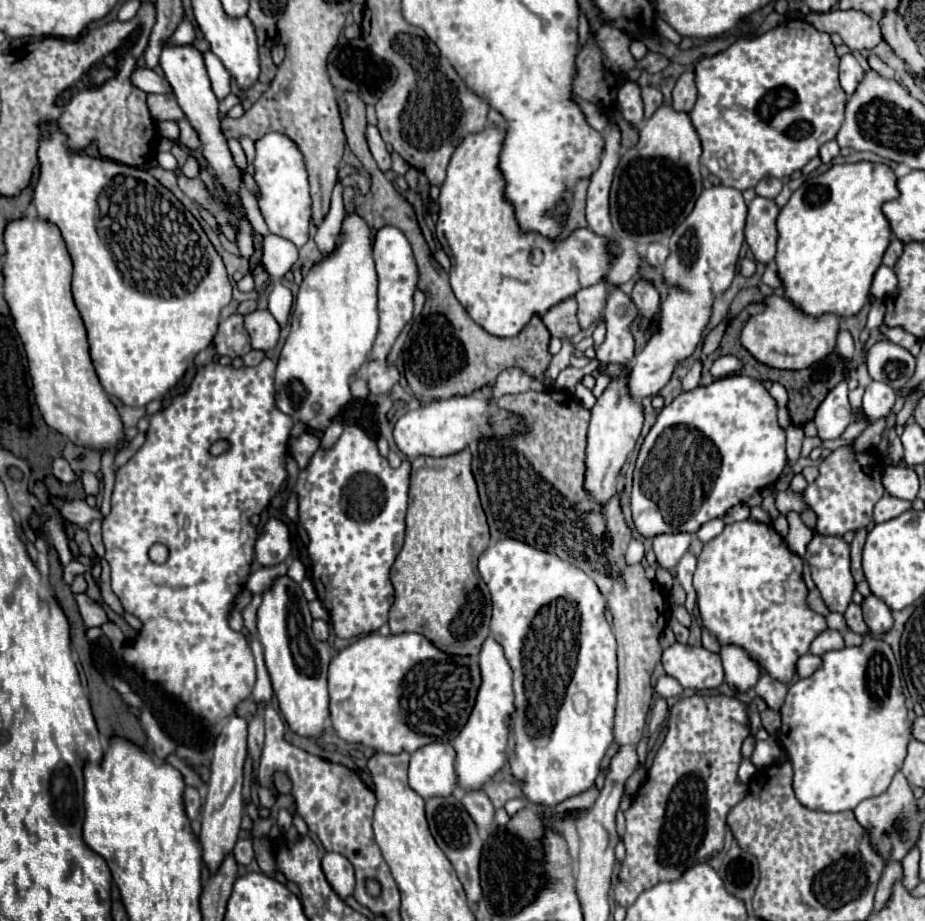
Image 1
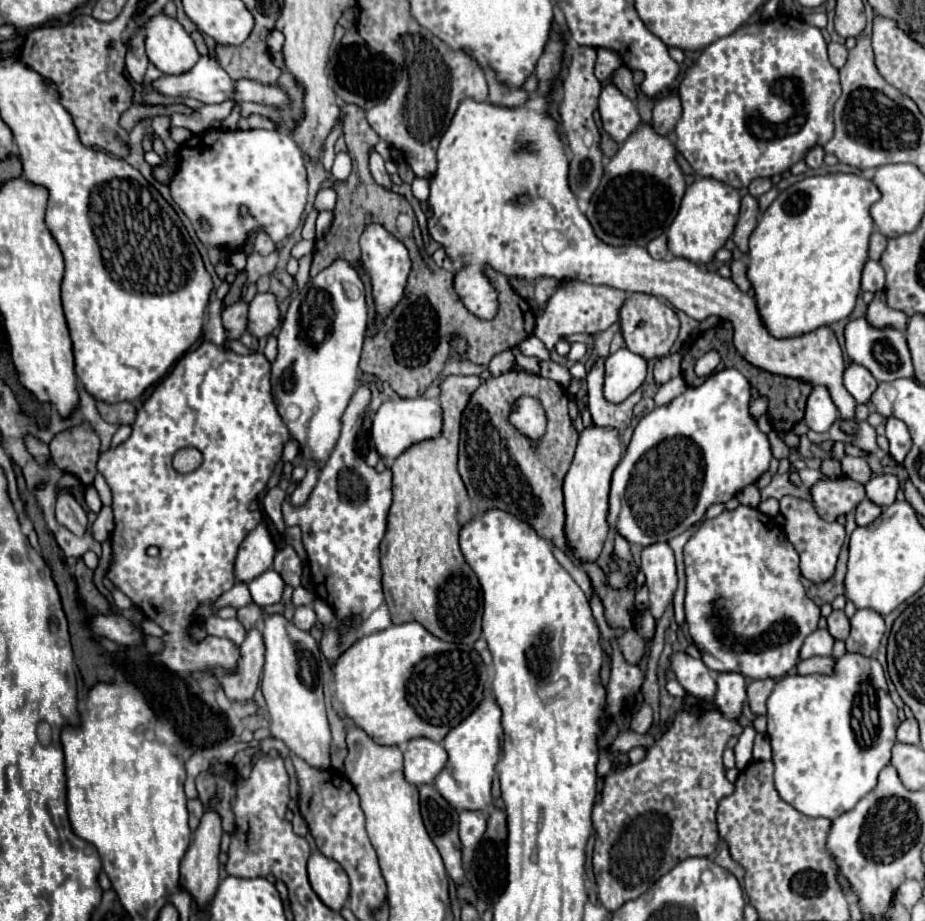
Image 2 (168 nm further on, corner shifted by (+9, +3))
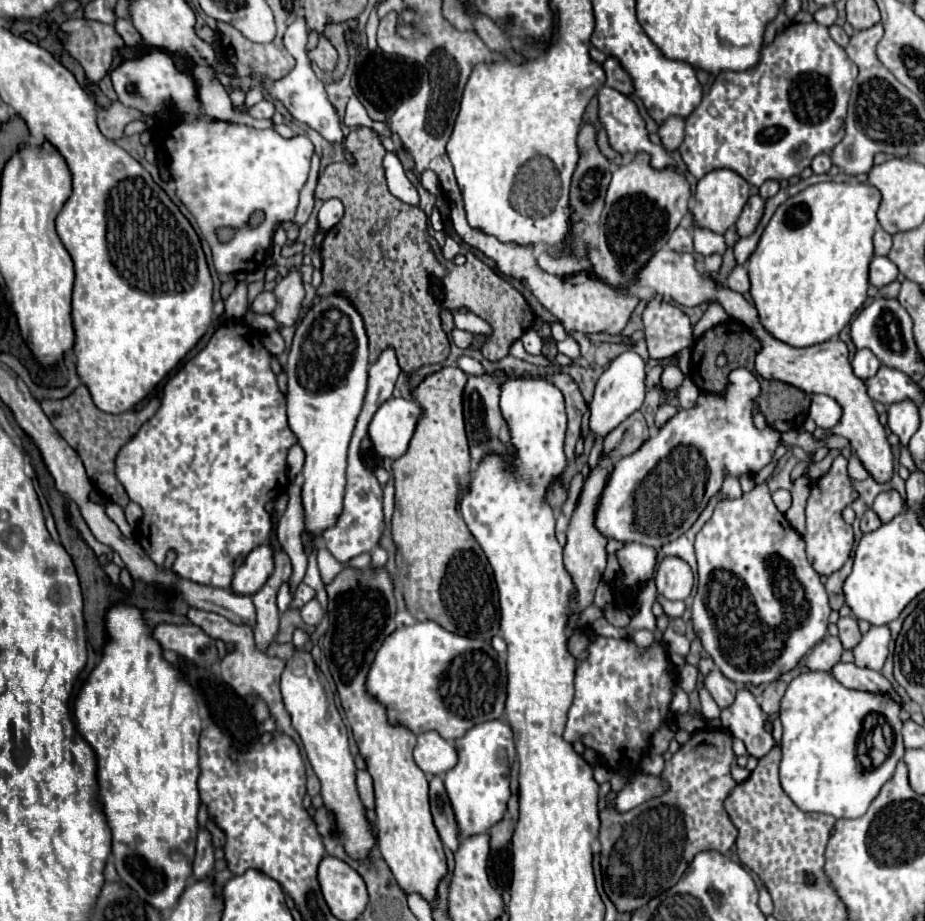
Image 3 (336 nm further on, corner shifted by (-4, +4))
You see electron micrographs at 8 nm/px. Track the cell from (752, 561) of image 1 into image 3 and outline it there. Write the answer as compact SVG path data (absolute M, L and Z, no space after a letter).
M758 484L754 486L750 492L744 492L740 498L720 498L720 502L714 508L712 518L704 524L704 528L698 532L696 538L696 558L698 558L698 592L694 596L694 604L692 604L692 626L696 636L700 638L704 650L708 652L708 656L714 660L714 664L718 666L718 670L732 682L736 684L744 684L744 686L760 686L760 684L768 684L778 680L784 672L796 668L798 660L810 652L810 648L814 644L818 644L826 632L828 632L828 616L830 616L830 606L828 606L828 594L824 590L824 584L820 582L818 572L812 568L812 564L806 560L806 552L804 552L804 540L802 536L790 526L790 522L784 518L782 512L778 512L778 508L772 502L770 490L766 484Z

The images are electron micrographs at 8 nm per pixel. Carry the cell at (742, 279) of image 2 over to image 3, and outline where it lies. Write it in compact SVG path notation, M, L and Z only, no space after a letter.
M734 266L734 270L730 272L726 286L734 292L740 292L742 296L748 298L748 290L750 290L750 280L748 280L748 272L744 266Z

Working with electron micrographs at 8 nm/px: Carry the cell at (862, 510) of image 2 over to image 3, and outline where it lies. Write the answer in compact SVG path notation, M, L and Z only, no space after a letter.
M866 510L866 514L862 516L862 520L860 520L860 530L864 532L864 534L868 534L868 532L874 532L876 528L880 528L880 518L874 514L874 510Z

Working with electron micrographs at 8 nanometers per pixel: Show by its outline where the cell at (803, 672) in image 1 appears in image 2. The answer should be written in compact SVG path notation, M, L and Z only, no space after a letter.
M809 657L797 663L797 673L799 675L809 675L809 673L831 673L833 669L833 657Z

